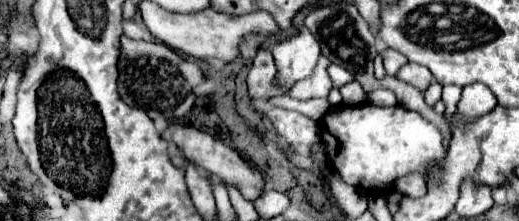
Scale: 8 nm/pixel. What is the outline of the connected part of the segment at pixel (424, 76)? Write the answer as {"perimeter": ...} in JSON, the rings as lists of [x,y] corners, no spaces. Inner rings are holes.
{"perimeter":[[[408,62],[406,66],[402,66],[396,74],[396,78],[400,80],[406,80],[408,84],[414,84],[416,88],[422,88],[426,90],[428,84],[432,82],[432,72],[428,72],[422,64],[414,64],[414,62]]]}

